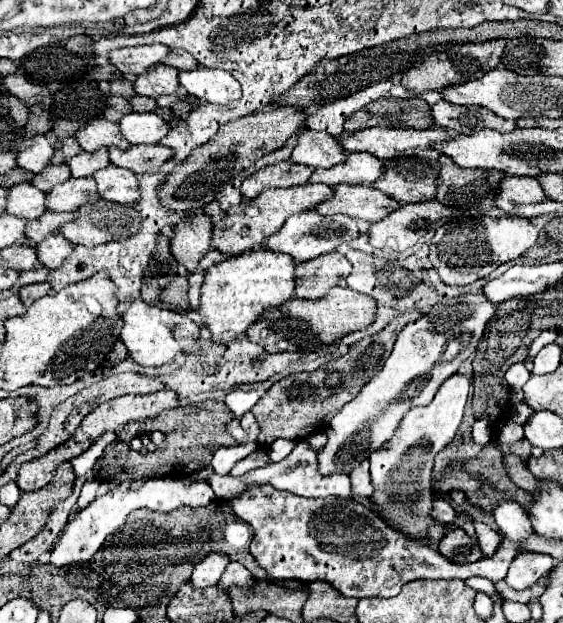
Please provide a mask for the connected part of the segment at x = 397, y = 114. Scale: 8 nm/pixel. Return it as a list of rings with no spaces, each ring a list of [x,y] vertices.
[[[382,97],[368,103],[364,109],[356,111],[344,121],[344,131],[354,133],[356,129],[366,127],[410,127],[410,129],[428,129],[432,127],[430,107],[424,99],[396,99]]]

